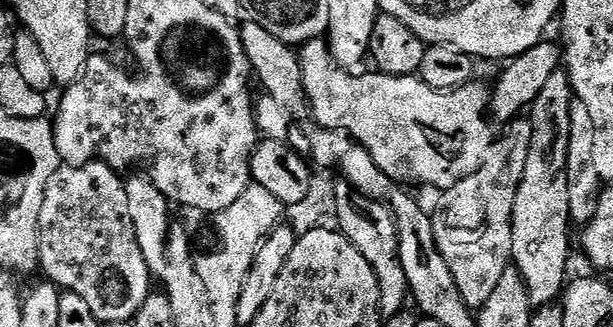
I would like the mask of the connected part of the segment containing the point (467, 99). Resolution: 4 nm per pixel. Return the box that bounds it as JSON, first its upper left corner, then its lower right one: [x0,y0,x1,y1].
[299,39,495,190]

